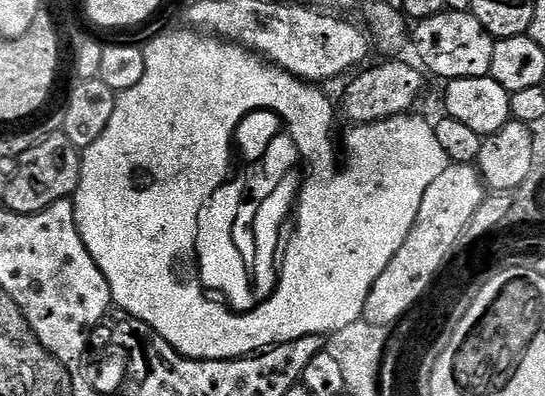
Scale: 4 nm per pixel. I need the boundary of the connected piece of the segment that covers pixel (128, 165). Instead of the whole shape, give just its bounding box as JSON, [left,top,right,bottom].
[73,28,448,360]

